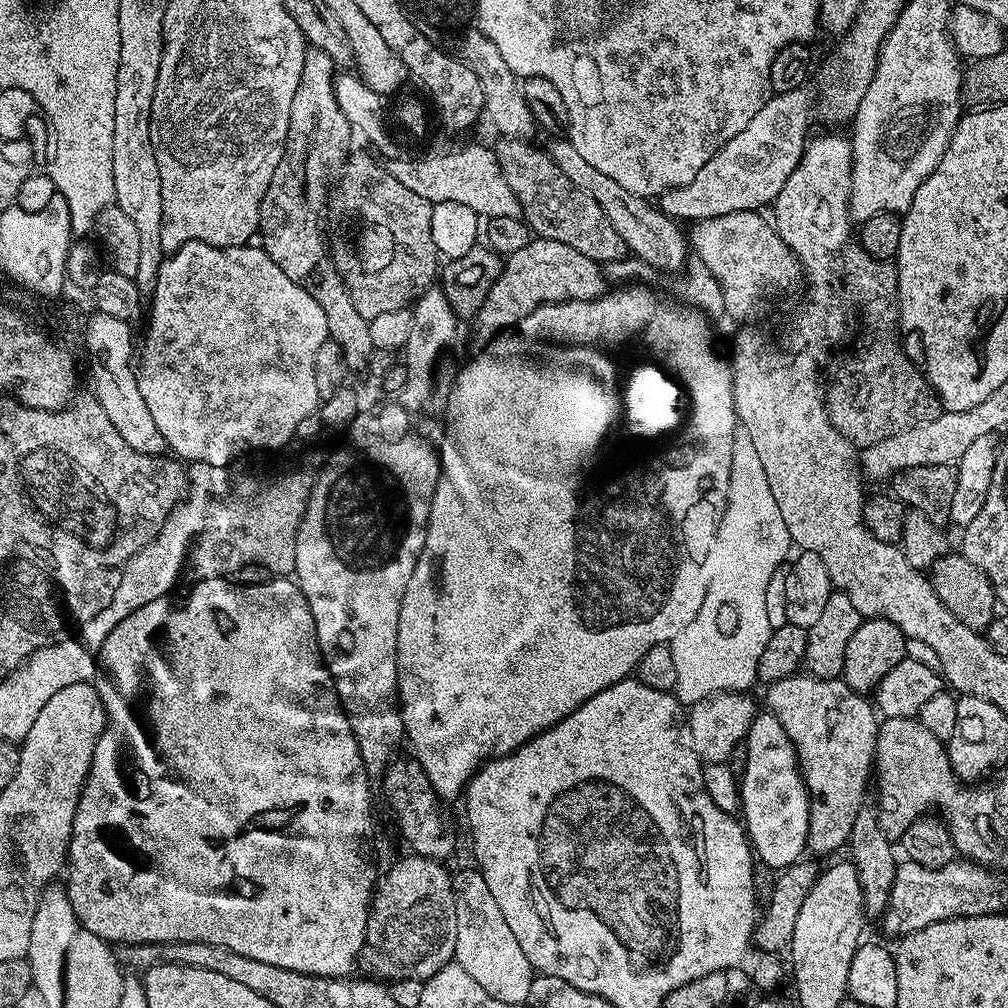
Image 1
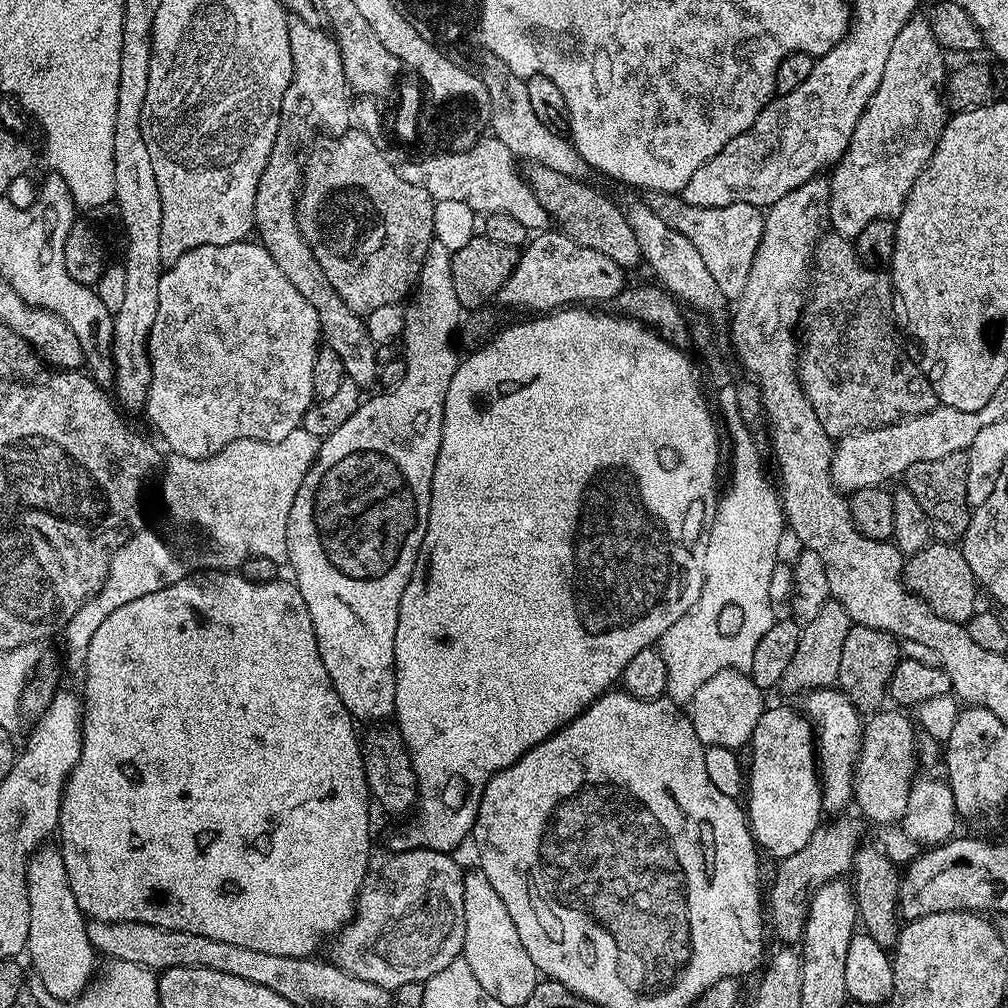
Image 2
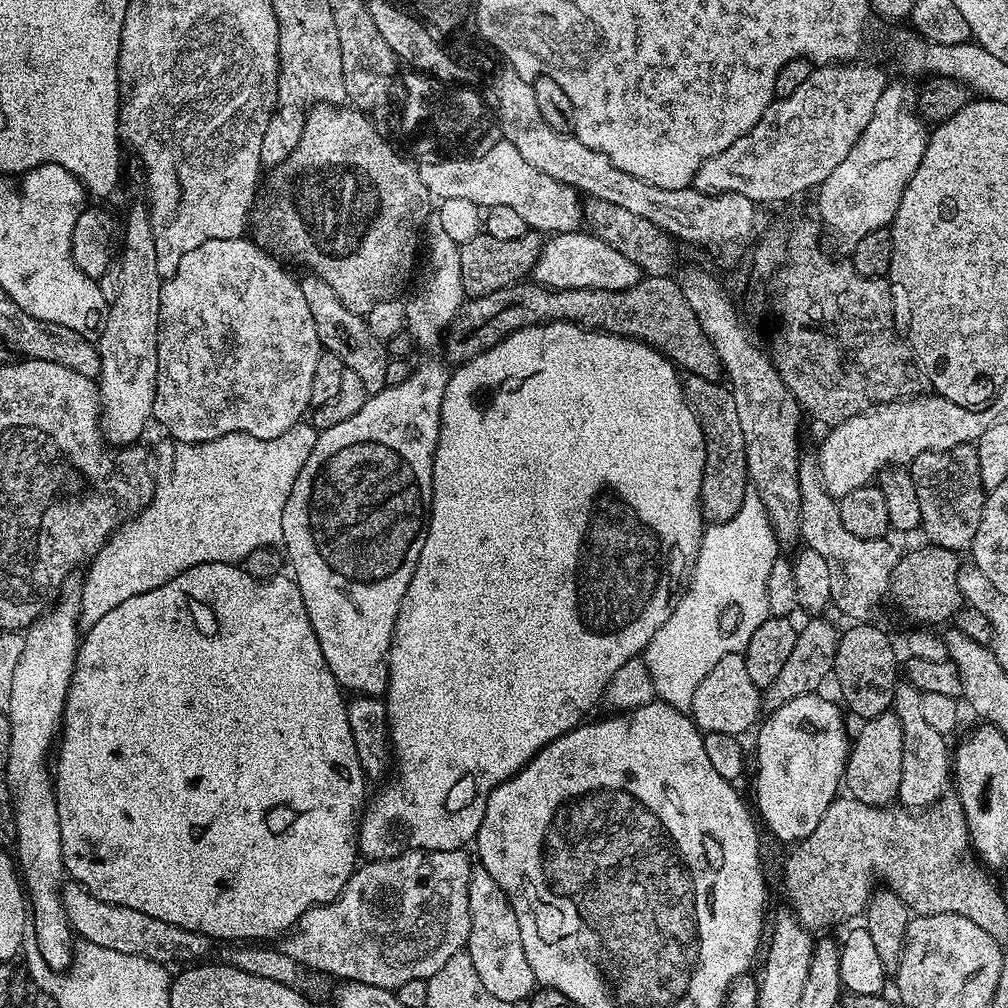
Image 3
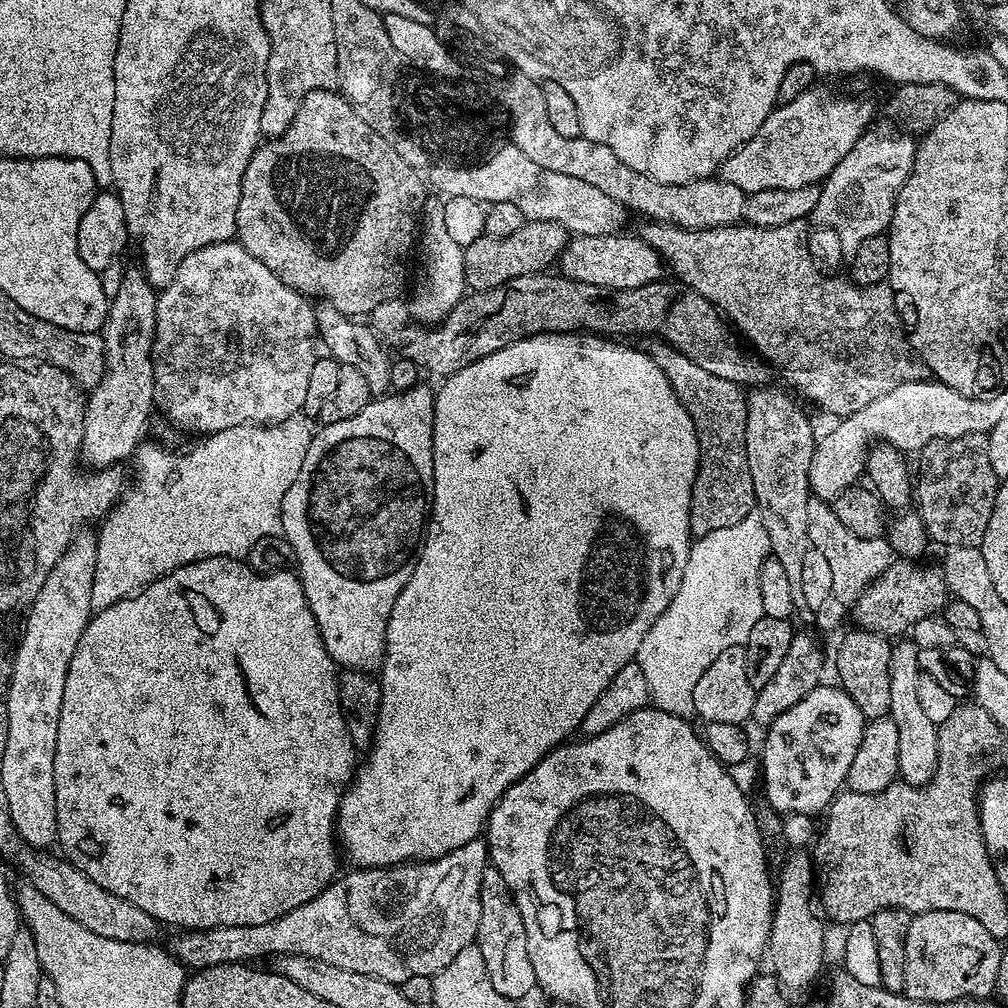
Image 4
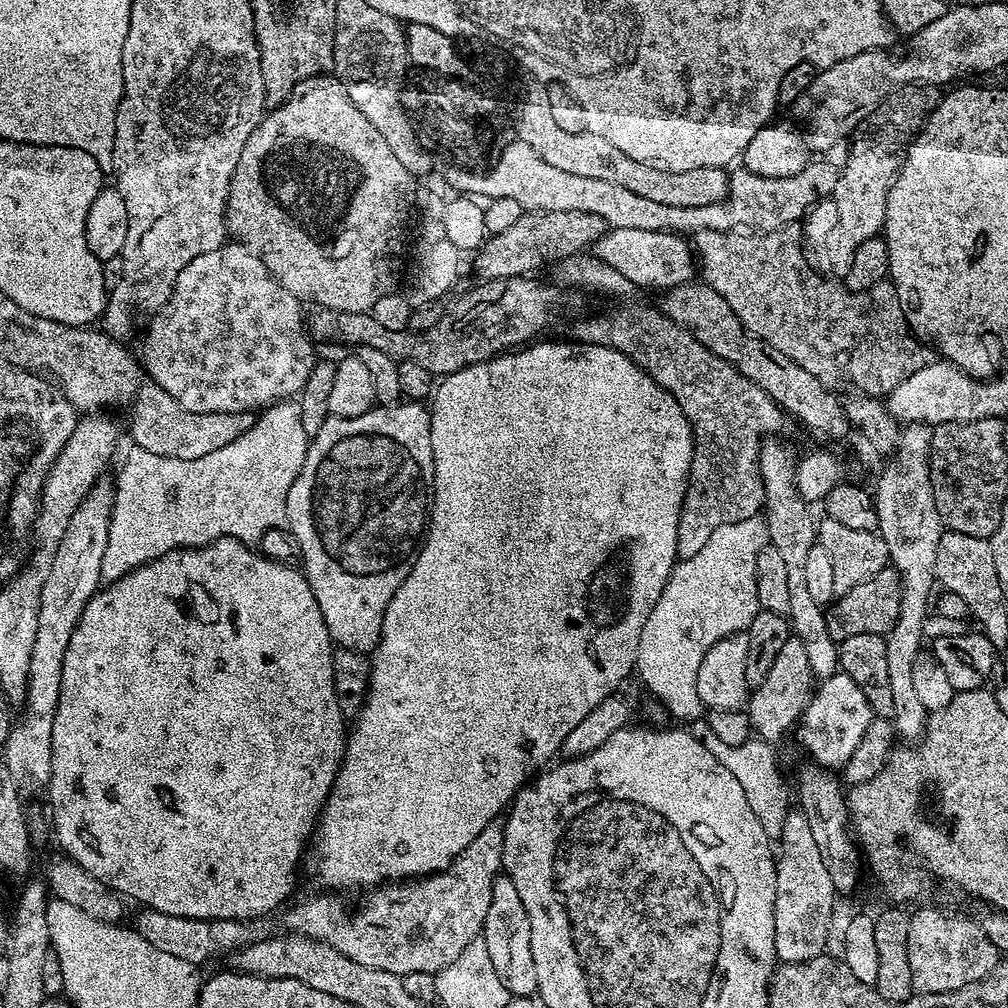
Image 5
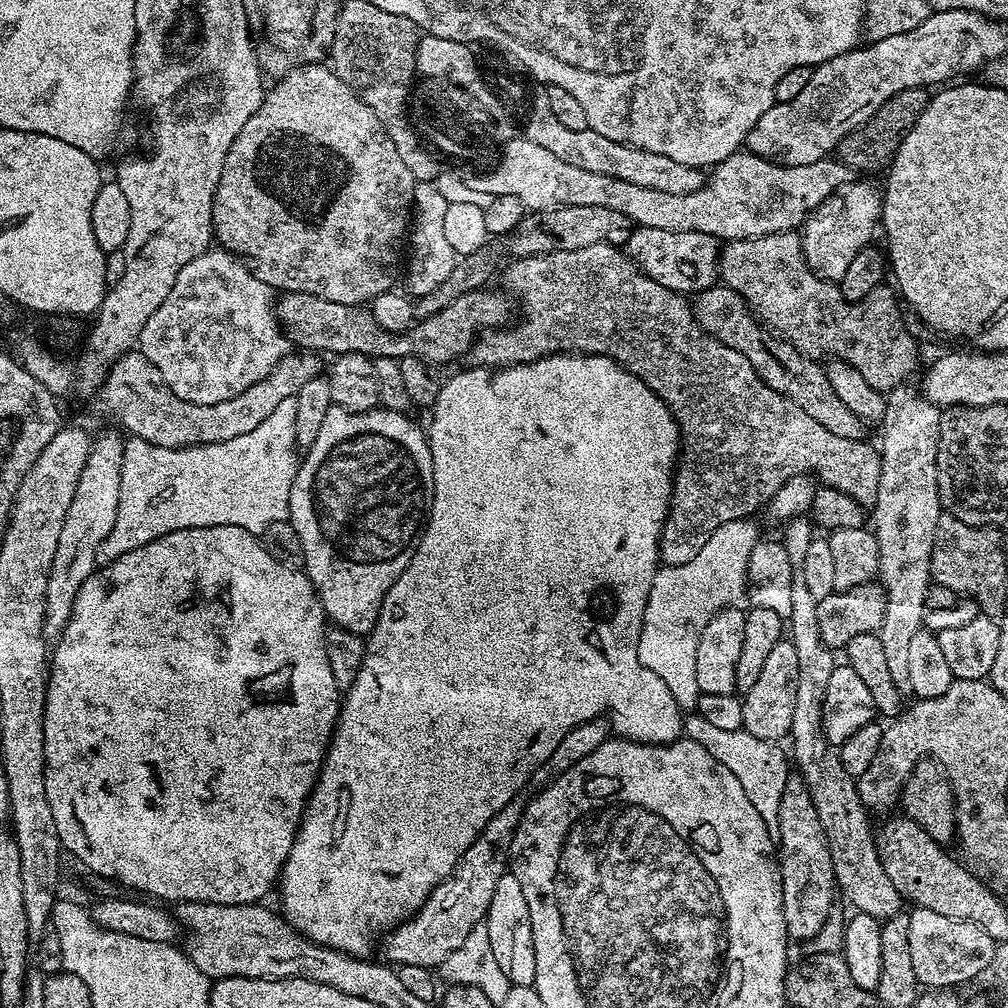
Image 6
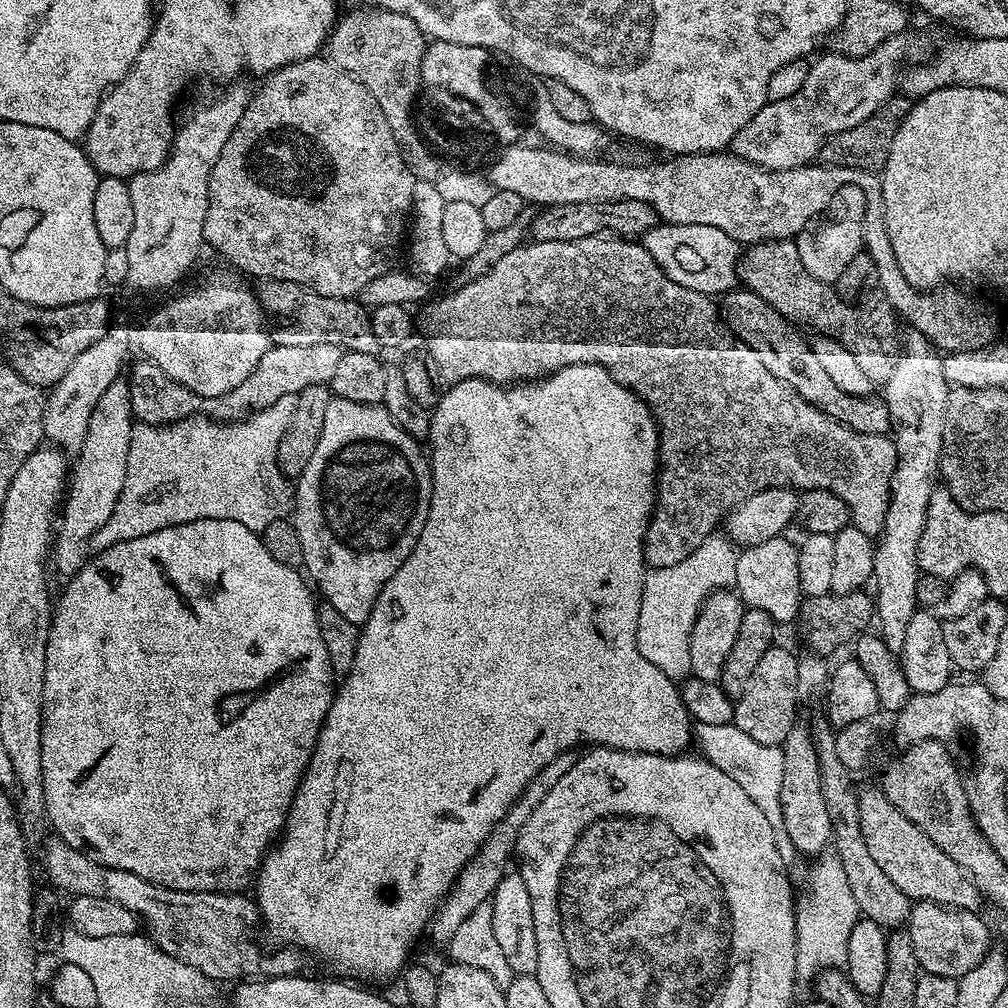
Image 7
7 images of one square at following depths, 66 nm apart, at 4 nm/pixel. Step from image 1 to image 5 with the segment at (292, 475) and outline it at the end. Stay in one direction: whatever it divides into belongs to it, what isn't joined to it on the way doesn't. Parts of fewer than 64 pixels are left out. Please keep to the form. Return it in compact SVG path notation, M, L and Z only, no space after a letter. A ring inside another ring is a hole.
M289 398L281 400L271 405L264 414L265 416L261 420L259 417L253 423L249 432L243 432L238 438L234 438L234 442L222 446L222 450L214 450L202 458L179 460L178 458L166 458L158 454L150 454L150 450L142 450L138 447L131 449L132 453L125 458L124 465L120 468L120 473L114 476L116 493L114 494L114 506L112 507L110 538L106 538L106 554L102 554L101 581L111 582L117 580L125 576L127 572L133 572L135 568L141 568L142 565L149 564L152 560L157 560L159 556L165 556L167 552L175 552L178 548L200 548L203 544L208 544L211 540L217 540L223 536L241 540L243 544L252 546L260 541L262 534L266 534L266 530L287 525L286 494L290 494L290 486L294 482L294 478L298 478L298 474L302 470L304 459L308 453L310 437L306 434L306 430L302 430L302 410L300 409L299 399Z

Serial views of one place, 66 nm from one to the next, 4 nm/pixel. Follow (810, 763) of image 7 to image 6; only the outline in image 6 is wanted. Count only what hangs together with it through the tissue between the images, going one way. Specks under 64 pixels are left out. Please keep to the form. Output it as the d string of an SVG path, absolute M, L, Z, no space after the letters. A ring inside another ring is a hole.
M789 775L778 802L778 859L782 874L782 914L793 941L811 942L830 919L832 898L836 898L836 875L828 849L828 839L818 822L814 802L799 775Z

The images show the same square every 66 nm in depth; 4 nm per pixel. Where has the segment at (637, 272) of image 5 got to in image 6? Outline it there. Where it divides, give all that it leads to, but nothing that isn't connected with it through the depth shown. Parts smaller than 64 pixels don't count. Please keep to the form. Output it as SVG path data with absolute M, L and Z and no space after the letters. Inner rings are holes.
M639 226L633 227L627 236L628 259L640 271L654 278L654 282L681 294L689 294L688 292L699 294L717 283L720 275L722 244L716 237L701 232L675 232Z

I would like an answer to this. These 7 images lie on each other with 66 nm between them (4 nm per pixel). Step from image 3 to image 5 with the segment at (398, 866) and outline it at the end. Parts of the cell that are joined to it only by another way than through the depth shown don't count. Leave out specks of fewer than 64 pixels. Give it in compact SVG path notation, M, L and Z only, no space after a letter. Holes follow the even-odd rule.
M493 822L486 826L486 830L482 830L482 834L478 834L478 838L474 838L474 842L470 842L470 846L466 846L466 850L462 850L451 868L403 882L381 883L365 891L368 893L357 906L356 912L343 912L328 894L320 894L324 896L318 896L314 900L304 900L293 908L285 907L279 913L280 920L284 923L283 931L310 940L320 940L333 947L338 954L344 954L346 958L358 962L358 966L370 966L370 970L386 970L401 978L419 972L435 974L450 966L450 962L454 962L454 958L458 958L458 954L462 954L462 950L466 950L466 946L470 946L470 942L477 940L483 933L486 910L490 910L492 883L502 872L500 855L503 845L504 825ZM153 908L140 910L134 927L139 936L150 942L150 946L158 946L158 950L174 954L174 958L197 966L203 966L215 956L226 956L232 951L235 953L245 945L252 944L262 934L256 929L255 923L246 920L195 920L174 914L162 914Z

